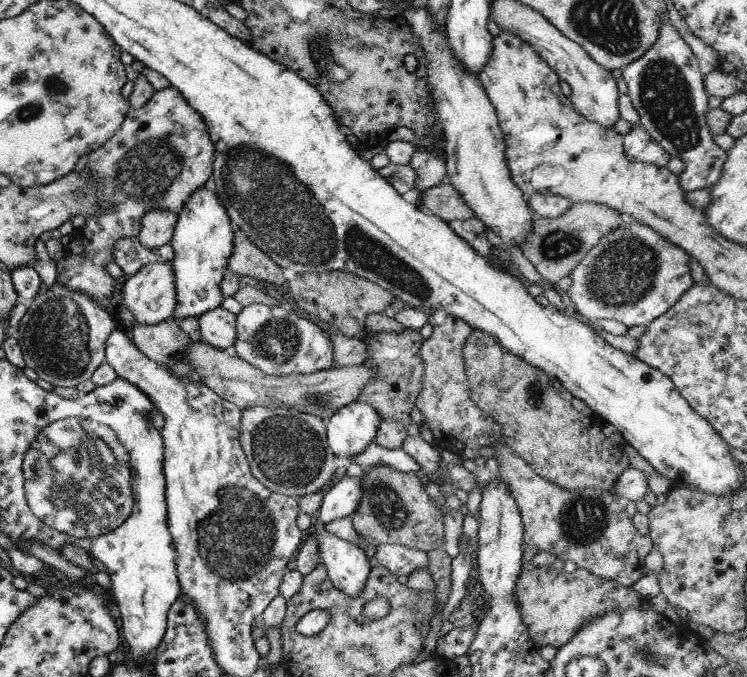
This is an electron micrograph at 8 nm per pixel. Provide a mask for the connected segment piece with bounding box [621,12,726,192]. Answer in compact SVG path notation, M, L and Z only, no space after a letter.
M665 12L655 42L636 61L624 66L621 76L627 86L627 96L637 111L638 123L670 158L680 158L683 162L684 169L677 176L685 192L710 189L720 179L726 159L726 152L715 144L708 131L709 95L704 90L704 76L699 73L697 60L679 32L671 26Z

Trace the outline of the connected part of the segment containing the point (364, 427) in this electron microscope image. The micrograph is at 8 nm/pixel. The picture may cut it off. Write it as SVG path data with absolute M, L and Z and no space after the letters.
M351 401L348 405L336 410L335 414L331 415L326 426L328 448L332 452L336 462L346 466L350 462L351 457L359 454L373 441L380 420L378 412L375 412L375 409L366 402Z

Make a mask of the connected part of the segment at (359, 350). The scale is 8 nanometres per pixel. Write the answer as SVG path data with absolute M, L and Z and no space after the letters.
M333 330L328 337L332 342L332 367L361 365L368 357L366 344L357 336L347 338Z

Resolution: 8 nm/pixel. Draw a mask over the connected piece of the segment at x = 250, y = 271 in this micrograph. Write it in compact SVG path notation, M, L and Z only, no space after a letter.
M234 228L233 236L233 252L228 258L228 270L237 276L249 276L261 282L271 282L279 291L284 292L286 281L280 266L249 241L241 229Z

